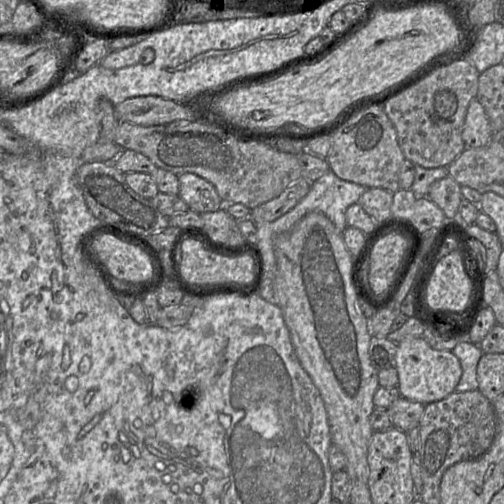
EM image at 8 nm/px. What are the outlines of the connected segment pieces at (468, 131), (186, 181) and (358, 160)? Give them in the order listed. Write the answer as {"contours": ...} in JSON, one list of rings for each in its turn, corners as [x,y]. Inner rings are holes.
{"contours":[[[[476,99],[469,103],[462,139],[466,148],[479,148],[485,146],[491,136],[491,126],[483,106]]],[[[193,173],[178,176],[179,197],[199,214],[224,209],[225,204],[215,187],[207,180]]],[[[371,106],[362,110],[331,136],[331,147],[326,157],[329,169],[340,179],[365,188],[382,188],[395,193],[399,190],[399,169],[405,160],[398,144],[397,133],[383,107]]]]}

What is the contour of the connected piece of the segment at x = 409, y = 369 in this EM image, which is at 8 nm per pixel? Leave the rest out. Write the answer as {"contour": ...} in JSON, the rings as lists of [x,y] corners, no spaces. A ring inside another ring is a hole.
{"contour":[[[405,337],[397,345],[395,367],[398,371],[398,389],[402,397],[428,404],[453,393],[462,376],[457,356],[450,350],[438,350],[421,337]]]}

